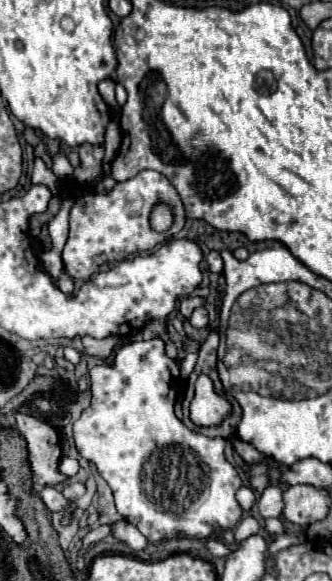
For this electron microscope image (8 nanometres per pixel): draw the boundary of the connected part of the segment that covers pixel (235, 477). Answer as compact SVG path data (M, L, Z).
M151 339L151 341L135 341L135 343L129 343L125 347L121 347L115 355L115 361L111 367L107 365L97 365L91 369L91 393L93 393L93 399L91 399L91 407L85 409L81 413L81 417L73 423L73 435L75 435L75 445L77 445L77 451L81 453L81 457L85 457L87 461L93 461L99 475L109 483L109 487L113 489L113 495L115 495L115 505L117 505L117 511L121 513L121 517L135 525L151 545L163 545L167 541L175 541L179 537L185 537L185 539L205 539L209 537L213 531L217 529L231 529L239 523L243 511L235 499L235 491L241 487L241 477L233 465L227 463L223 451L225 451L225 439L223 437L205 437L205 435L197 435L193 433L191 429L187 429L173 413L173 407L175 407L175 401L177 401L177 381L179 381L179 367L173 359L169 359L165 355L165 345L161 339Z

